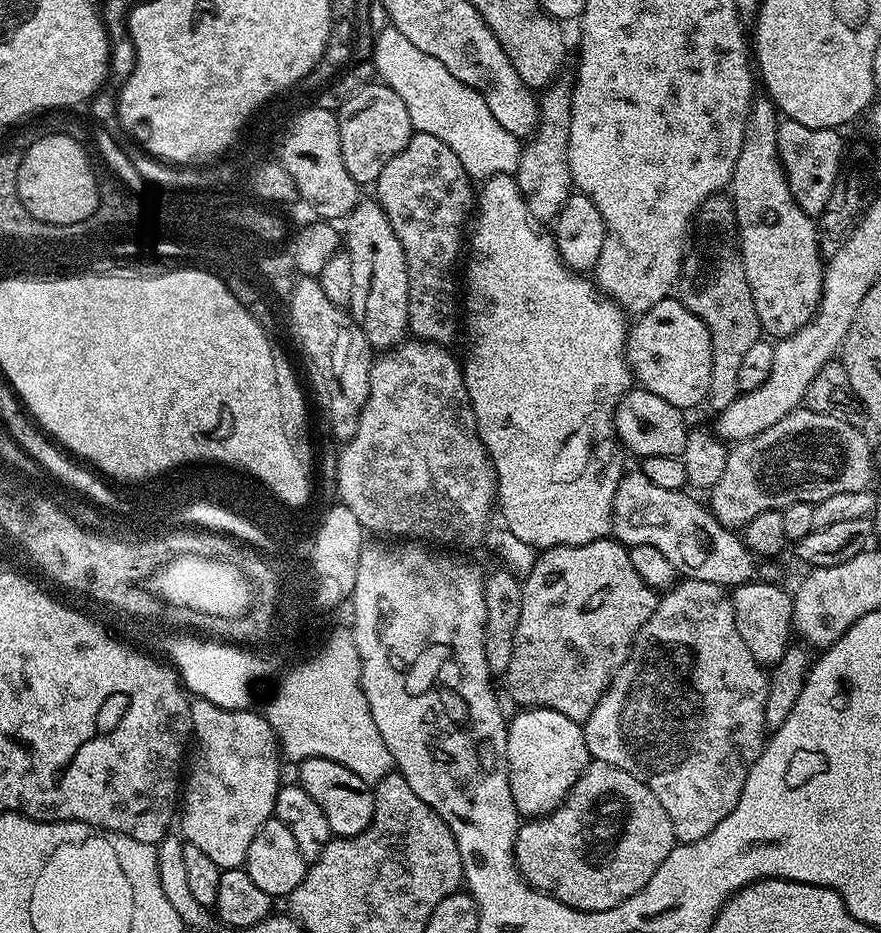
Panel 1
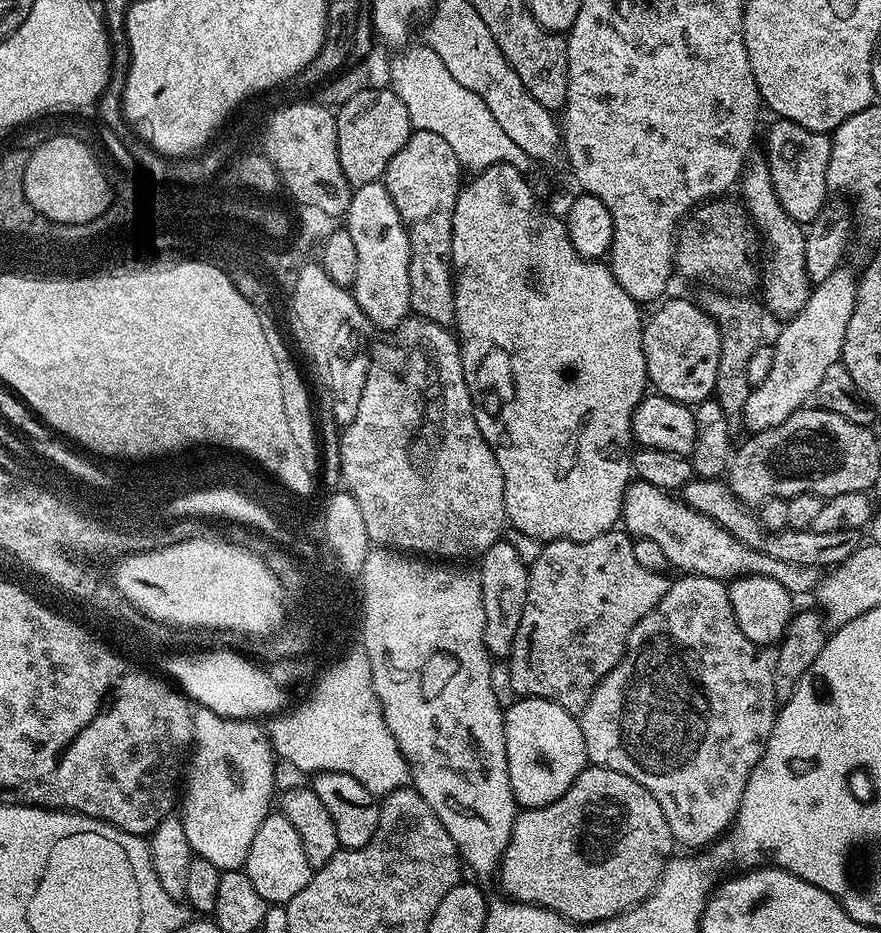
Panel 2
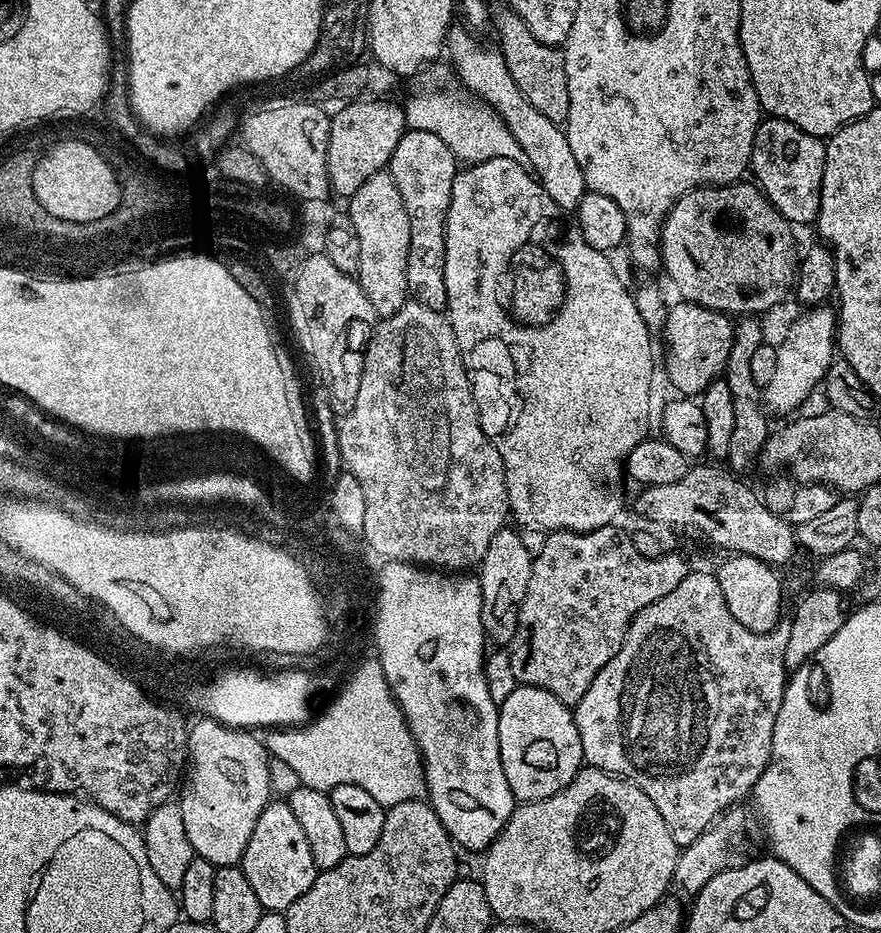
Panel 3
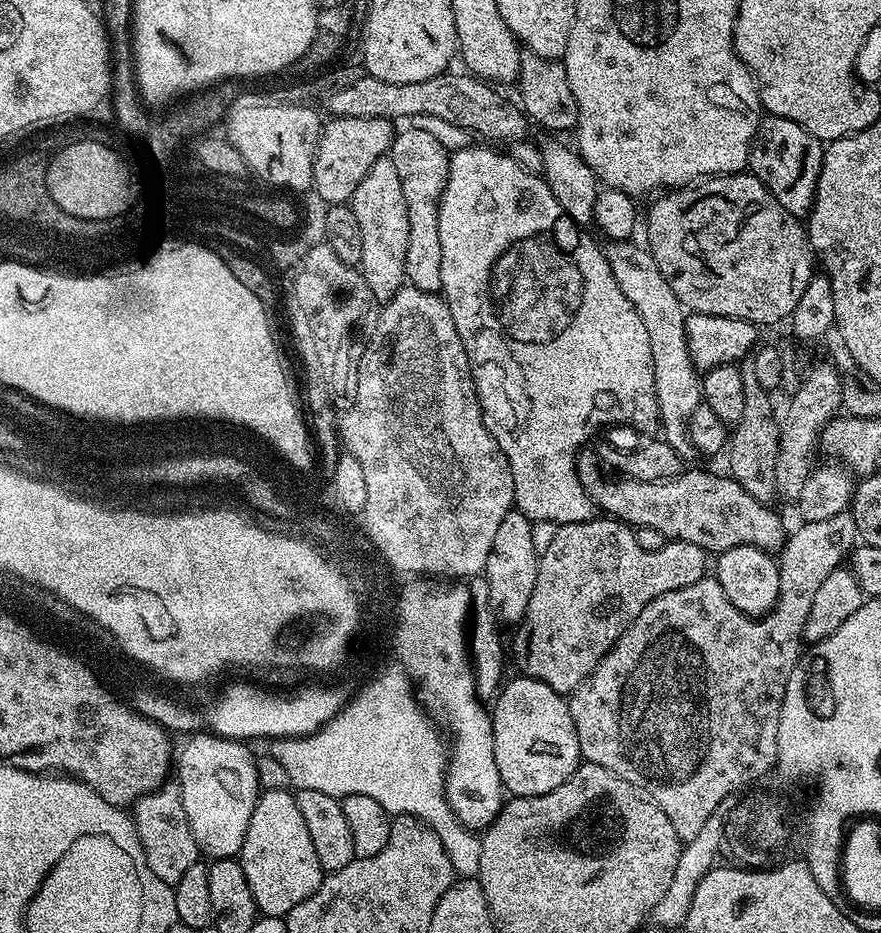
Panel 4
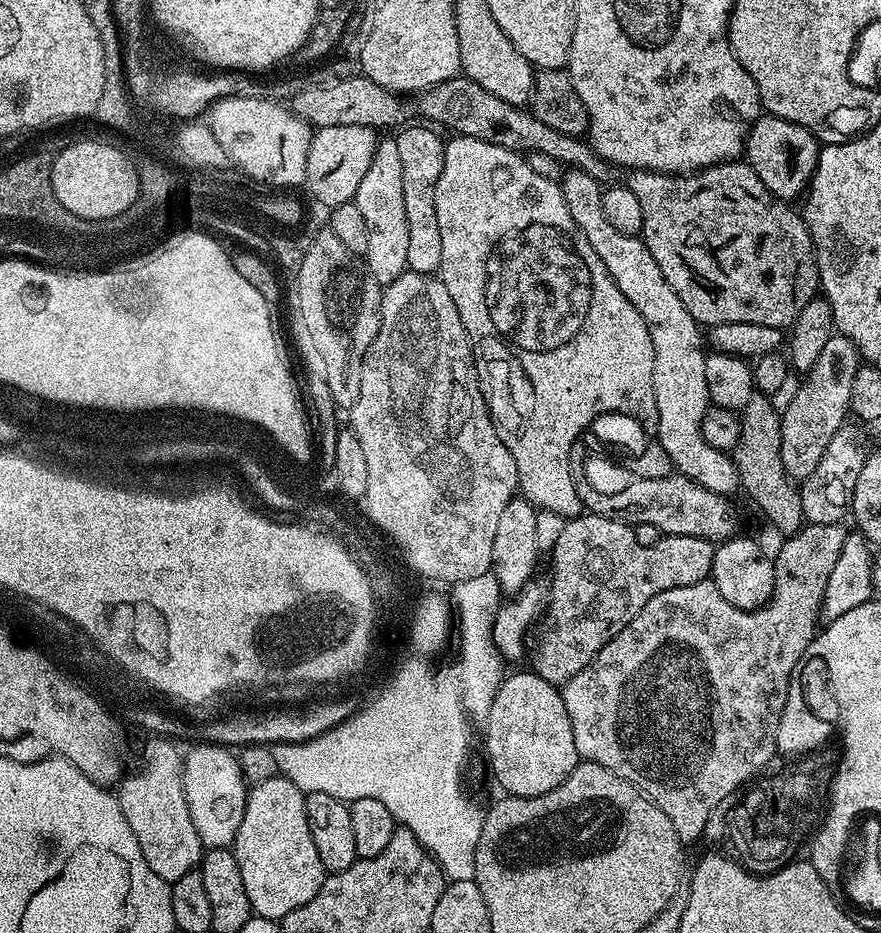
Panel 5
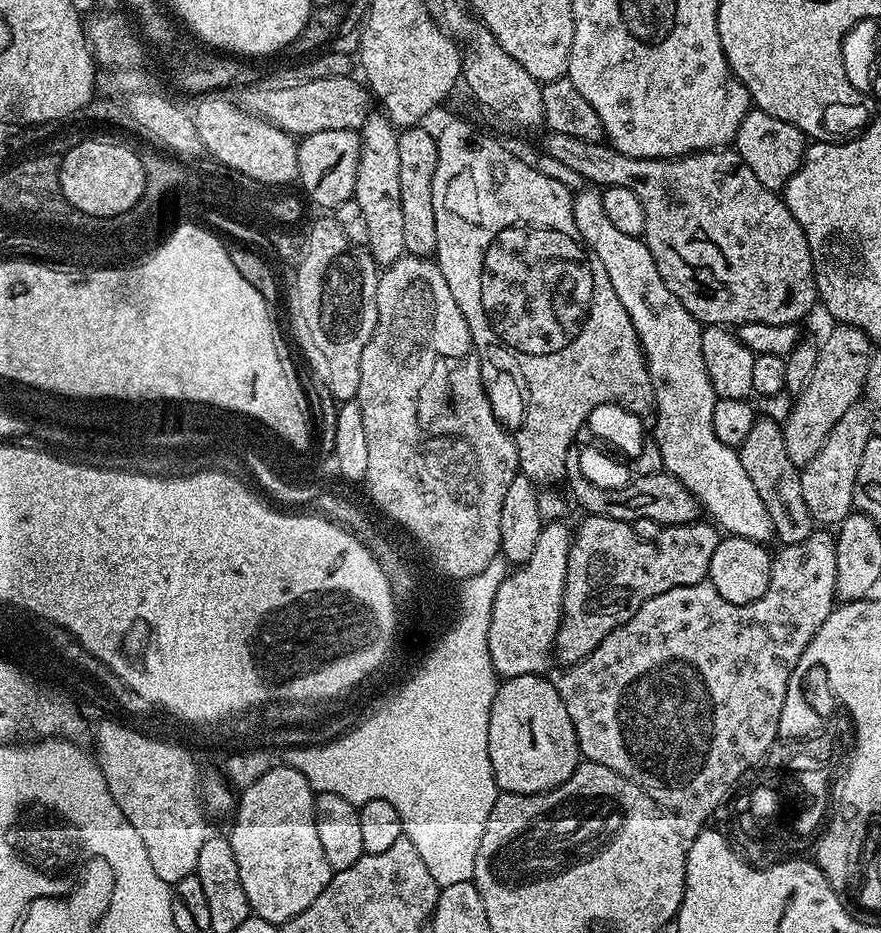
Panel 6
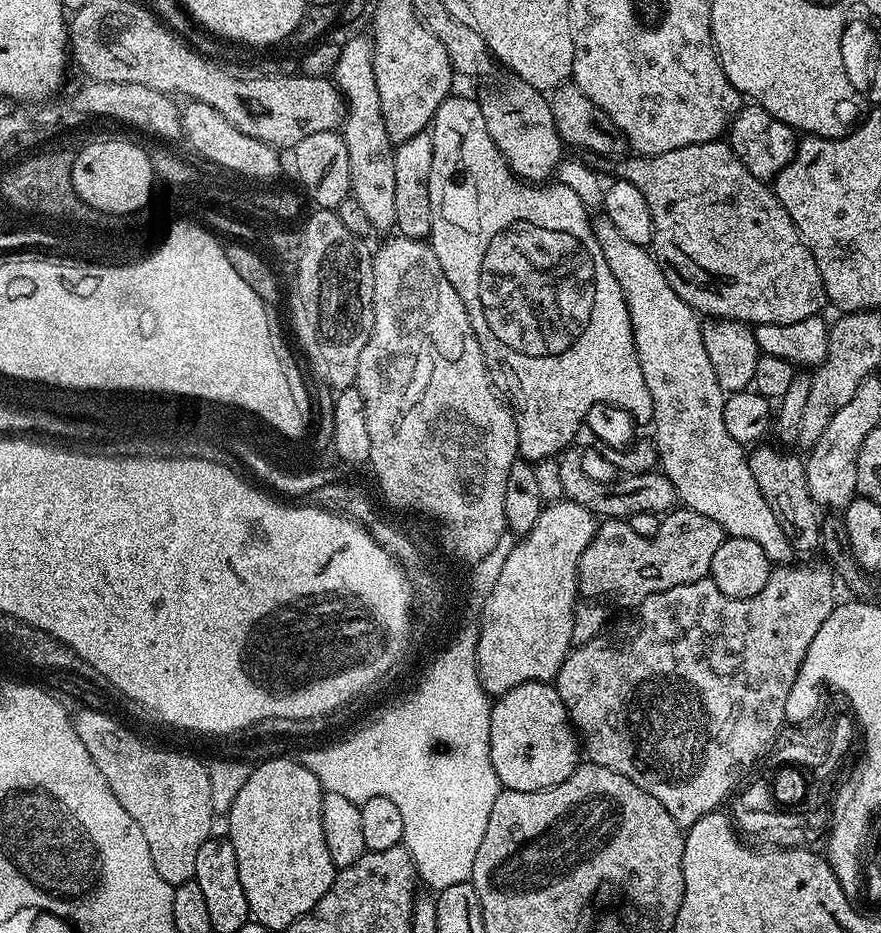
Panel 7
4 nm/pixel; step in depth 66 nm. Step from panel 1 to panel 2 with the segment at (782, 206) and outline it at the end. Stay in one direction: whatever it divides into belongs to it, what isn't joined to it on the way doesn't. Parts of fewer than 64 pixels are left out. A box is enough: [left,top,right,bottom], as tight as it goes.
[742,155,814,318]

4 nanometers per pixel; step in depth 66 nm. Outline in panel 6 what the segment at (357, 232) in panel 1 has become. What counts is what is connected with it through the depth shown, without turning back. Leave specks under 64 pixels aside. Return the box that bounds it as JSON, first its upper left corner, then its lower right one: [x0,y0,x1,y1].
[354,114,405,266]

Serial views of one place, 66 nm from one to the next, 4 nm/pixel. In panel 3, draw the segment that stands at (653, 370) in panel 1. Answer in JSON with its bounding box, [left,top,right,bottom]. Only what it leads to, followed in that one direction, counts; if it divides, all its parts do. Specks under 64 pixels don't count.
[662,303,734,398]

